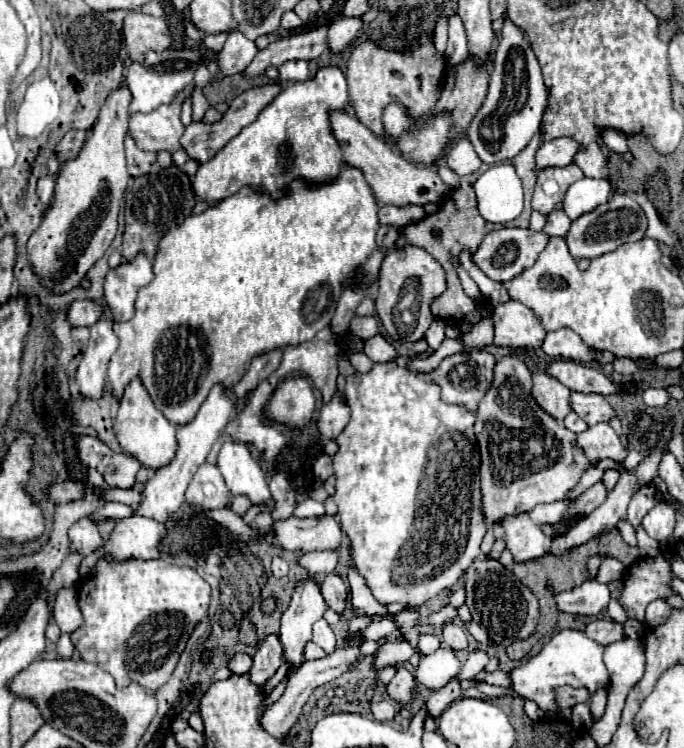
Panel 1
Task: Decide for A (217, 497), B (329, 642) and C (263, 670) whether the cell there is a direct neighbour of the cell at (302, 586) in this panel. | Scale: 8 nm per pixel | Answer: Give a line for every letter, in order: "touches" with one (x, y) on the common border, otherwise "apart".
A: apart
B: touches (312, 627)
C: touches (282, 646)

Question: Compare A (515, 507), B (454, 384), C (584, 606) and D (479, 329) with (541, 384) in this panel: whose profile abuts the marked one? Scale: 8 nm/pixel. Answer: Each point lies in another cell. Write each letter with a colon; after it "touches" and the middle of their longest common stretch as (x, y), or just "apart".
A: touches (538, 404)
B: apart
C: apart
D: apart

